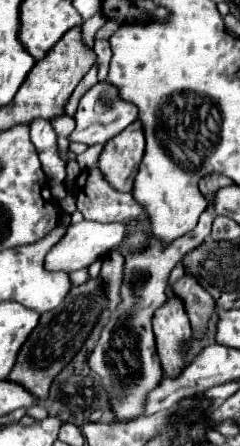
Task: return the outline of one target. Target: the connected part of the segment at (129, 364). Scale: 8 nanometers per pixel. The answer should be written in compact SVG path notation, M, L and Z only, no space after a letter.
M204 210L198 220L198 226L190 234L174 240L168 248L158 246L156 238L154 238L154 242L150 242L150 250L146 250L146 254L126 254L124 244L118 248L120 254L126 258L122 302L120 302L118 310L110 314L110 322L102 330L98 346L90 354L90 368L96 374L100 374L102 382L106 382L106 390L110 390L112 410L116 412L116 416L118 416L116 420L120 420L120 422L140 416L146 394L160 382L160 376L162 376L160 368L156 368L156 370L146 368L146 364L160 364L158 354L156 354L150 318L152 318L154 310L158 306L162 306L162 300L166 300L166 282L168 282L170 270L188 252L202 246L202 242L210 234L212 222L214 222L214 216L208 210Z

